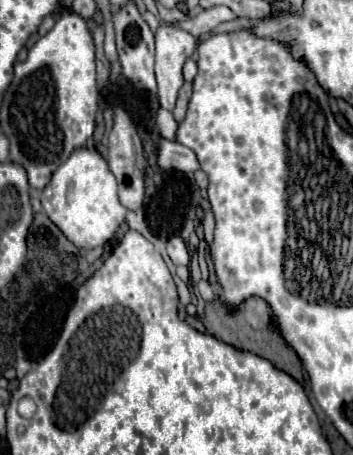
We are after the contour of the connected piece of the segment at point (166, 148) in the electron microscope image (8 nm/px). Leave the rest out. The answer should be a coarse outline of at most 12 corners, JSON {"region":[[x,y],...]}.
{"region":[[166,139],[158,147],[158,165],[194,173],[200,161],[192,149]]}

